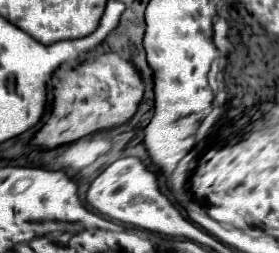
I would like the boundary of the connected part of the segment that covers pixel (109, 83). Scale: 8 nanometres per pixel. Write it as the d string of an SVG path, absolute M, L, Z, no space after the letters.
M107 54L89 60L73 70L61 72L55 78L55 88L57 94L53 114L33 138L33 144L41 148L55 148L77 138L83 138L85 134L93 134L97 130L113 128L127 122L135 114L137 104L143 96L141 76L129 60L123 60L117 54Z

